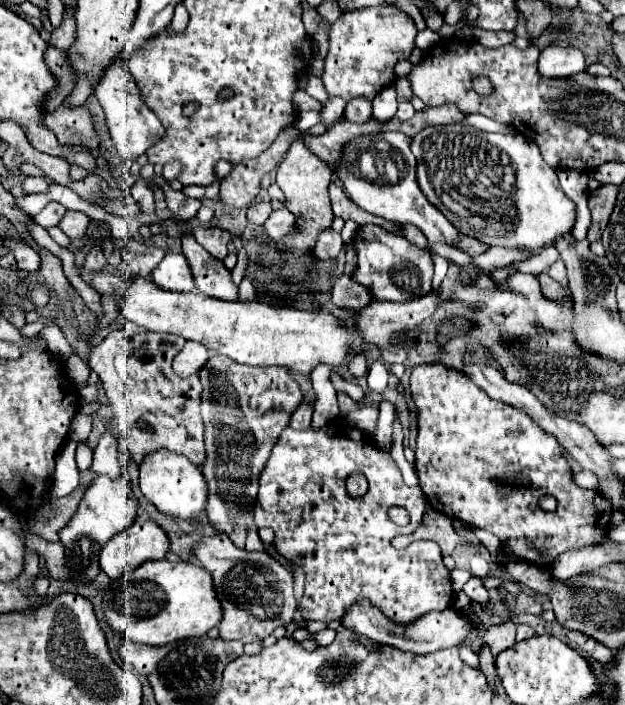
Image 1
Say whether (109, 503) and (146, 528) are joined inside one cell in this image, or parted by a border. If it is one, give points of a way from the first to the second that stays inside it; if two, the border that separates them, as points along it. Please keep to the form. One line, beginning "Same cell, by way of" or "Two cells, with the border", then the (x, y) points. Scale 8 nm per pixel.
Two cells, with the border (102, 572), (99, 563), (100, 550), (111, 537), (114, 537), (117, 533), (131, 525), (138, 512)

